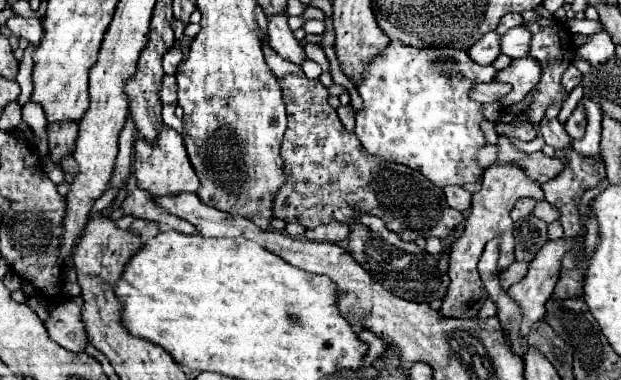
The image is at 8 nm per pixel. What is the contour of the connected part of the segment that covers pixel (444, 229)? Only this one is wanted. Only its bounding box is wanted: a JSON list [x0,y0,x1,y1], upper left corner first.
[262,44,464,242]

